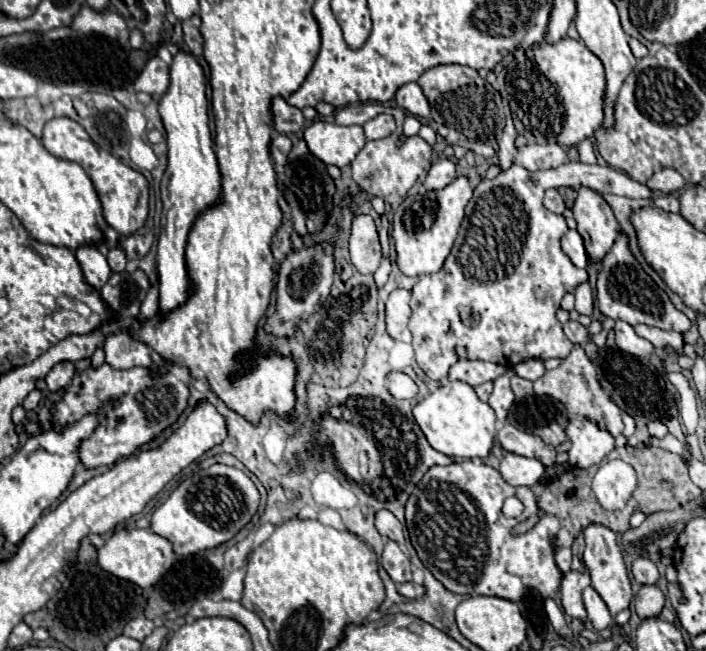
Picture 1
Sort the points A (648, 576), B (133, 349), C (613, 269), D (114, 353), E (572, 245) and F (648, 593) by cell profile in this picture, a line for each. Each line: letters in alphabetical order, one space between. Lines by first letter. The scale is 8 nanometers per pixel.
A
B D
C
E
F

